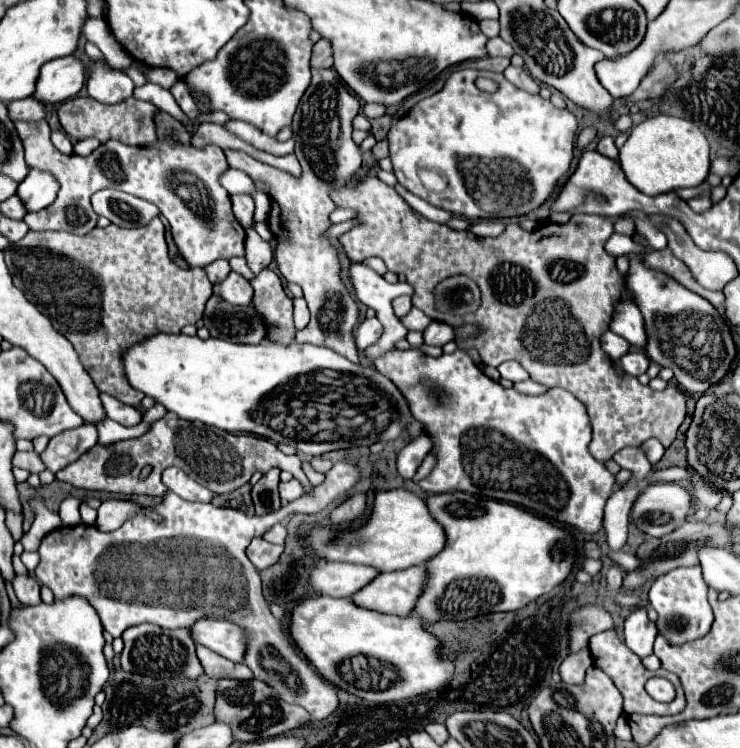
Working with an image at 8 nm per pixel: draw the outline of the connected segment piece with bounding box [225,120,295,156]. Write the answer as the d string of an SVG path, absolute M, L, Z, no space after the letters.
M233 120L233 122L225 124L225 126L227 126L227 130L231 130L233 134L239 134L239 138L243 138L245 142L251 142L259 150L271 152L275 156L285 156L285 154L293 152L293 144L295 144L293 138L289 138L285 142L279 142L279 140L263 134L257 126L249 124L249 122L241 122L241 120Z

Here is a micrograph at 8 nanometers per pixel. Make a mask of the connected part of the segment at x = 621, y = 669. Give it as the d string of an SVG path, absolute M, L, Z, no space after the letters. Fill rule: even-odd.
M607 630L607 632L599 632L599 634L595 634L595 636L591 638L591 642L589 642L589 648L591 648L591 654L593 654L595 664L597 664L605 674L611 676L611 680L615 682L615 686L617 686L619 692L623 694L623 698L625 698L625 712L627 712L627 714L639 712L639 714L667 716L667 714L679 714L679 712L685 708L685 696L681 696L683 690L681 690L679 678L677 678L675 674L663 670L663 668L659 668L657 672L649 672L649 670L641 664L641 660L635 658L635 654L631 654L631 650L627 650L627 646L617 638L615 630ZM653 676L667 678L667 680L675 686L677 696L675 696L673 702L679 702L679 704L671 704L671 702L669 702L669 704L661 704L661 702L655 702L655 700L645 692L643 686L645 686L645 682L647 682L649 678L653 678Z

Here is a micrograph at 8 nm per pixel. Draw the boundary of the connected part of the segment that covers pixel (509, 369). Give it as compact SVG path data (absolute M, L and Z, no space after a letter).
M507 360L507 362L499 364L497 370L499 370L501 378L507 378L511 382L521 382L521 380L527 380L529 378L529 374L525 372L525 368L517 360Z

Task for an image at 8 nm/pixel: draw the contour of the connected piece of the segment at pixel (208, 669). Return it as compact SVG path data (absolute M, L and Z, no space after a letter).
M195 644L197 648L197 658L205 670L207 676L211 678L235 678L235 680L249 680L253 674L245 664L235 664L227 658L221 658L219 654L215 654L213 650Z

